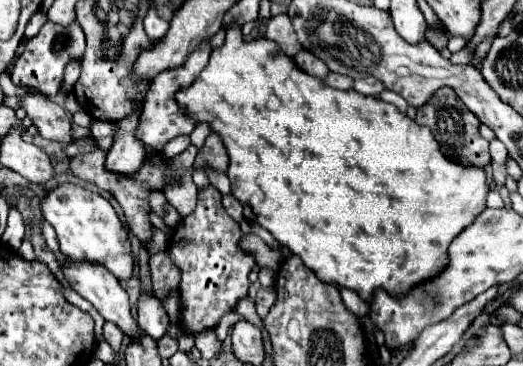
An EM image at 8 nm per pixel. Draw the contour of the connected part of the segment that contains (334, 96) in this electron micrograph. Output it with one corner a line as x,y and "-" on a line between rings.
232,27
226,31
226,41
220,49
214,49
210,55
208,65
198,75
198,79
188,87
178,91
176,95
180,109
184,109
192,119
198,123
206,121
212,125
212,131
220,133
224,147
230,155
230,167
228,167
228,179
232,183
232,195
252,211
252,217
268,229
276,241
286,245
292,253
296,253
302,263
320,277
322,283
334,283
340,287
348,287
360,295
364,301
372,301
372,295
376,289
386,289
386,293
394,297
404,297
418,281
430,281
430,277
436,277
442,269
448,265
448,249
446,245
452,243
452,239
462,233
482,209
486,209
486,171
484,169
462,169
462,165
454,165
454,161
446,159
442,153
438,141
430,133
430,129
420,127
414,119
400,113
394,105
378,99
378,97
366,97
356,93
354,89
338,91
328,85
324,85
318,77
310,77
308,73
302,73
290,57
286,57
274,41
268,39
256,39
246,43
242,39
242,31
238,27

